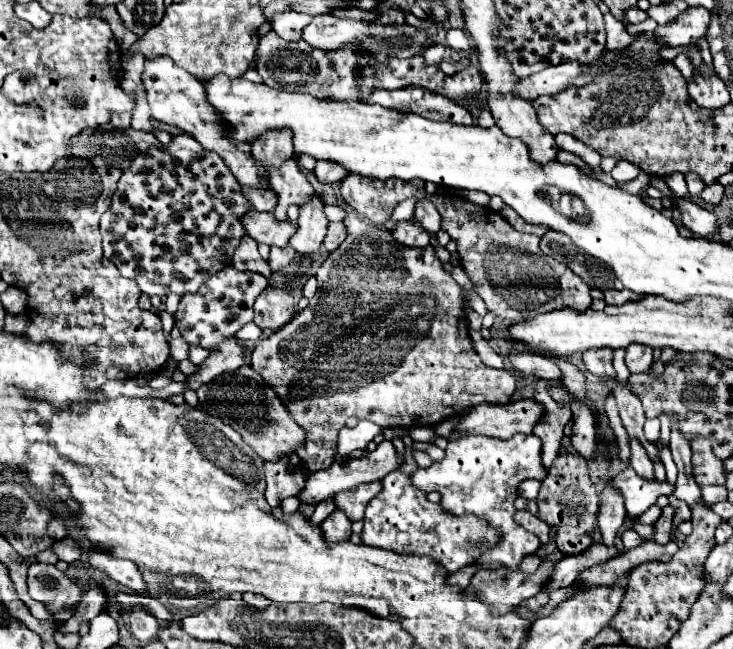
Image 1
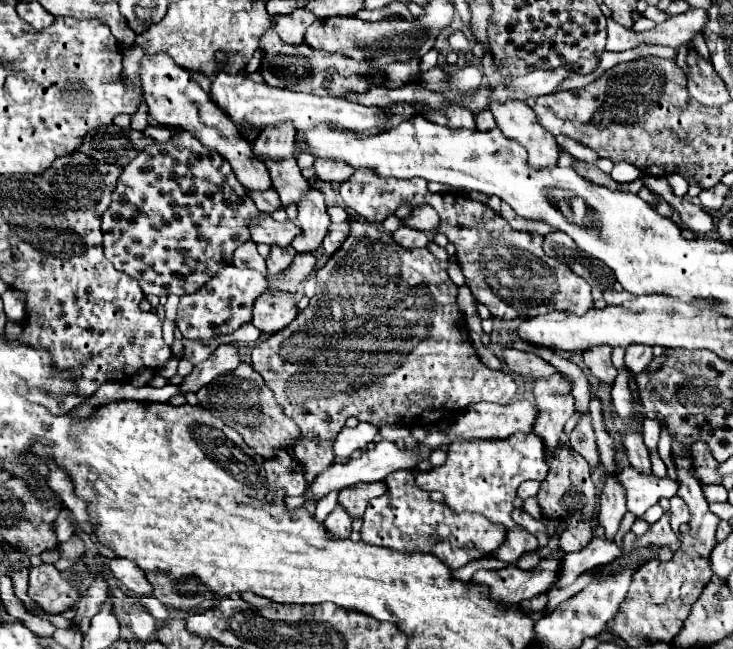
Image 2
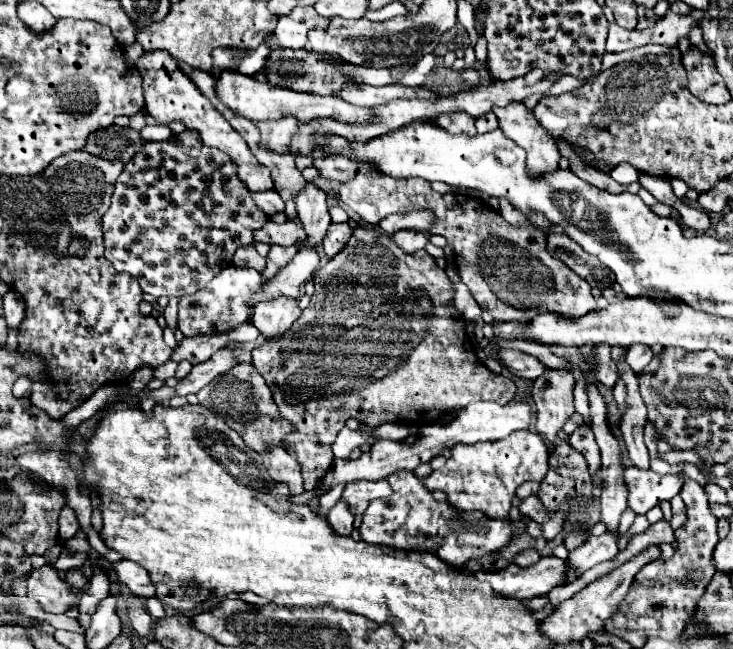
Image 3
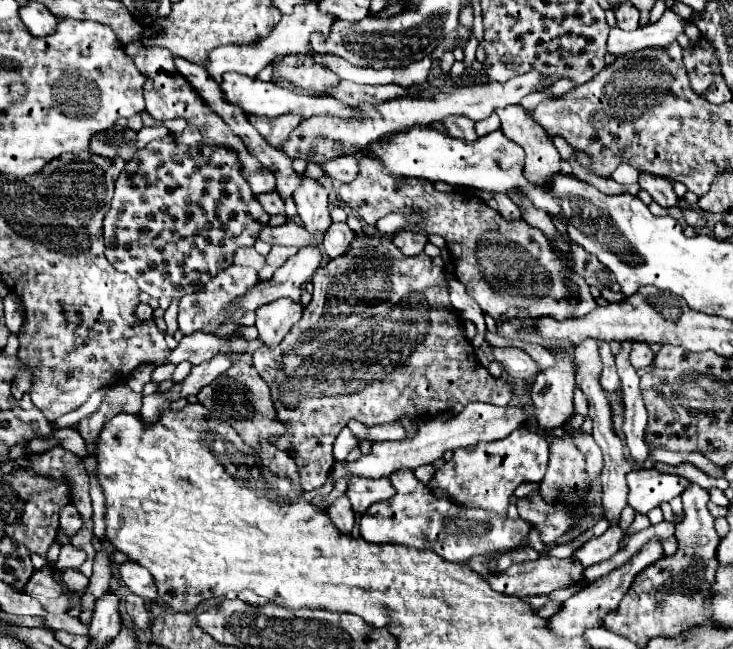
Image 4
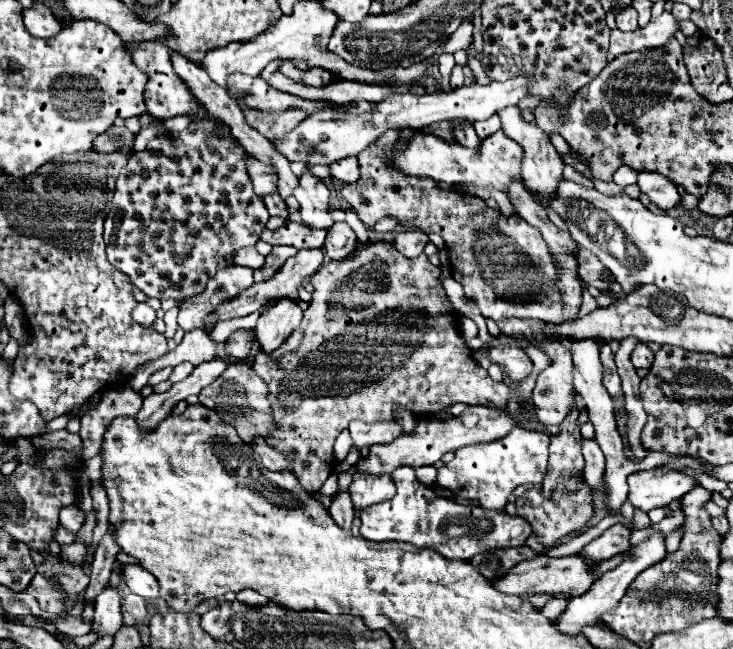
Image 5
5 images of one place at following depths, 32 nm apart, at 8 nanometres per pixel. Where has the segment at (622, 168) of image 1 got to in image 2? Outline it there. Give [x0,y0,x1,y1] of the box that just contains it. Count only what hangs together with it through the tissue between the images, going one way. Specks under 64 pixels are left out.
[610,162,640,182]

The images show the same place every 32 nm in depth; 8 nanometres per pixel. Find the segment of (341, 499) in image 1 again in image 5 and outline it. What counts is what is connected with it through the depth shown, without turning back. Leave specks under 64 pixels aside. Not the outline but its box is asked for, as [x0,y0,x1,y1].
[348,474,396,510]

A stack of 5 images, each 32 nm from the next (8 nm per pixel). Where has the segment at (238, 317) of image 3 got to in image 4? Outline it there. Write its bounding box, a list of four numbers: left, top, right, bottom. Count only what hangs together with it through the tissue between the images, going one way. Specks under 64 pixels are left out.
[178,266,258,334]

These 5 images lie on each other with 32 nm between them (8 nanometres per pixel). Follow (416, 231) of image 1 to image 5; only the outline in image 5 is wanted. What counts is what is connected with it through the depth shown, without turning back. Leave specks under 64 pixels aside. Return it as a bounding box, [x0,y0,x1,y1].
[394,230,428,258]

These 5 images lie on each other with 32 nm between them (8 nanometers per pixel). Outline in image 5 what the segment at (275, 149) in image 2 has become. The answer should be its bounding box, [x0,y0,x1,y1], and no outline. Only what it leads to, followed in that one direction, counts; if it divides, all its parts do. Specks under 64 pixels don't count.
[244,110,306,140]

